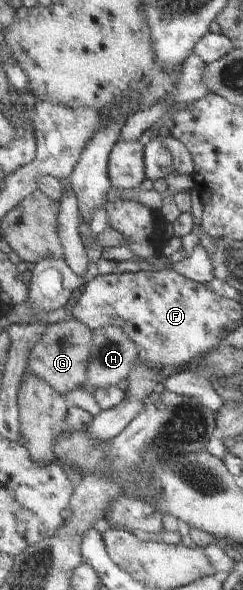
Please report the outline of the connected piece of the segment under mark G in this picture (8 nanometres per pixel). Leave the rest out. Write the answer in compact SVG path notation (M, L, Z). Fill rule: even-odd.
M75 316L56 324L48 324L42 341L32 349L26 373L42 378L58 394L63 396L70 391L82 388L87 381L87 366L91 355L94 330Z

